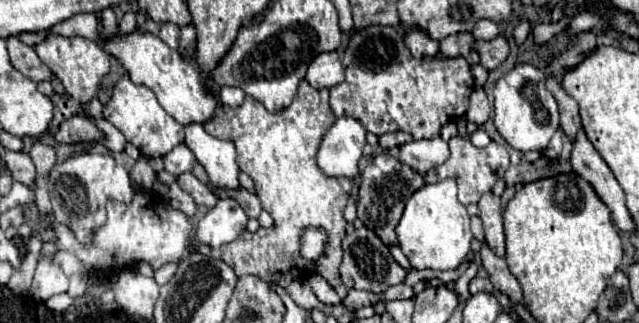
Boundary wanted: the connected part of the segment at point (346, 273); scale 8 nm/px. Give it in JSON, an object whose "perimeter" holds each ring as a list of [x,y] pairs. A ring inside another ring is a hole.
{"perimeter":[[[366,226],[356,228],[352,234],[348,234],[342,240],[342,248],[344,248],[344,260],[340,266],[340,274],[342,274],[342,280],[348,288],[380,294],[386,288],[400,284],[406,276],[406,270],[392,258],[388,246],[374,232],[370,232]]]}

